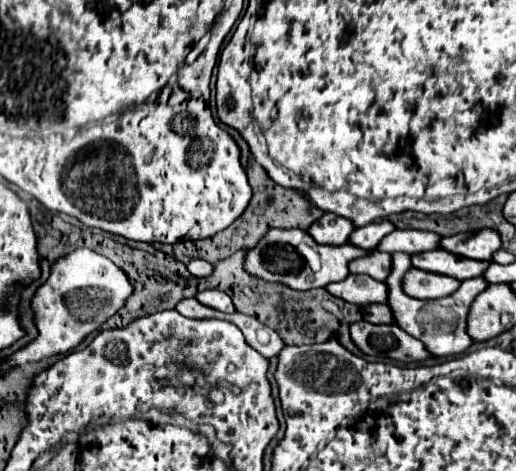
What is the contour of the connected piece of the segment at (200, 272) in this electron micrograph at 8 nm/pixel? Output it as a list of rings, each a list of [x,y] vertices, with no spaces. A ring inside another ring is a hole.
[[[200,258],[192,260],[186,268],[188,268],[188,272],[190,272],[192,276],[196,276],[196,278],[206,278],[206,276],[212,274],[212,264],[208,264],[206,260],[200,260]]]

